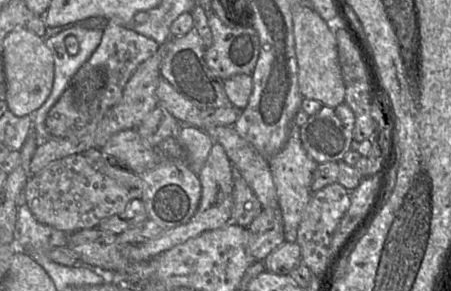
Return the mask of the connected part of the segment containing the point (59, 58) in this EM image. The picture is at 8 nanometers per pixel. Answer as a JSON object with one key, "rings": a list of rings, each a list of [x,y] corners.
{"rings":[[[76,24],[45,39],[45,44],[51,50],[54,60],[54,83],[51,93],[47,97],[46,101],[35,113],[33,113],[34,116],[32,118],[32,128],[35,130],[38,146],[40,142],[46,141],[50,138],[50,134],[45,124],[49,110],[65,91],[71,78],[99,46],[102,35],[103,30],[101,29],[88,29],[79,24]]]}

